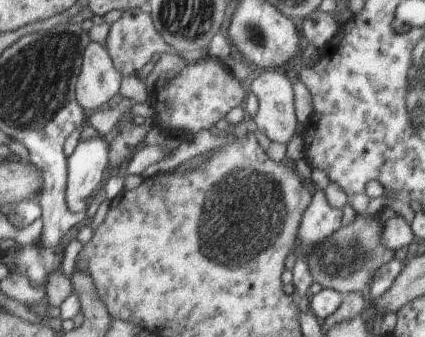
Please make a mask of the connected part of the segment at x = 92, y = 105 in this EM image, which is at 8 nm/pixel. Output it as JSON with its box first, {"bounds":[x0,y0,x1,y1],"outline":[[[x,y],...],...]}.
{"bounds":[77,42,122,111],"outline":[[[92,42],[86,48],[77,81],[80,105],[88,111],[97,111],[113,104],[119,99],[122,76],[106,44]]]}

